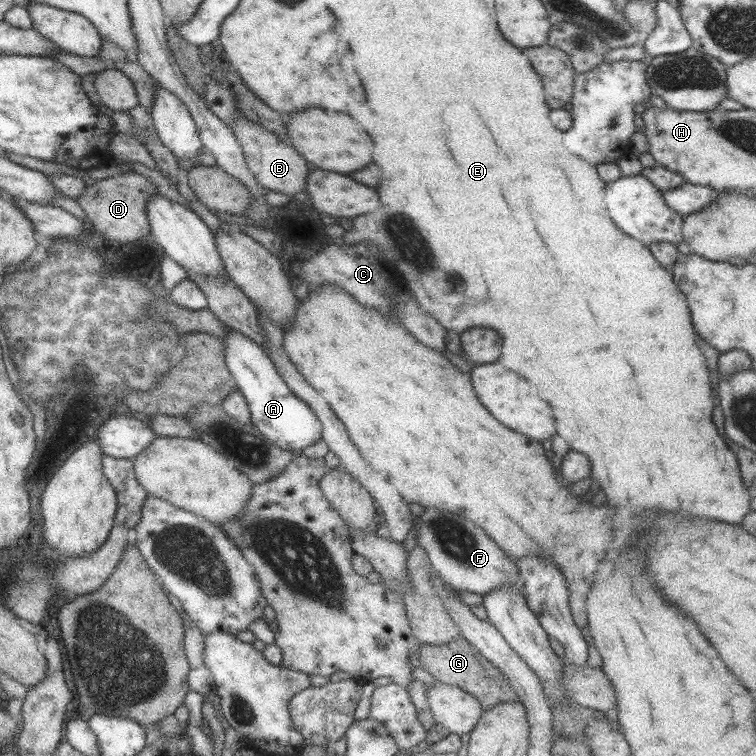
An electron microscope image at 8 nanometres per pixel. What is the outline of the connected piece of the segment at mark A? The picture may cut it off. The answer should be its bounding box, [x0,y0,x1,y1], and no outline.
[222,327,322,451]

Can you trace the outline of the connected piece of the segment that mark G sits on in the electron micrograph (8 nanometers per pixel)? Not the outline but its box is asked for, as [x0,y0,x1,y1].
[418,636,517,710]

